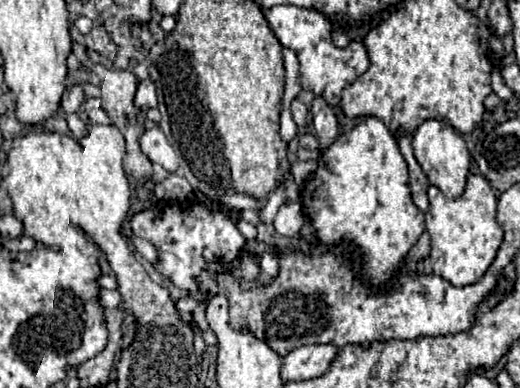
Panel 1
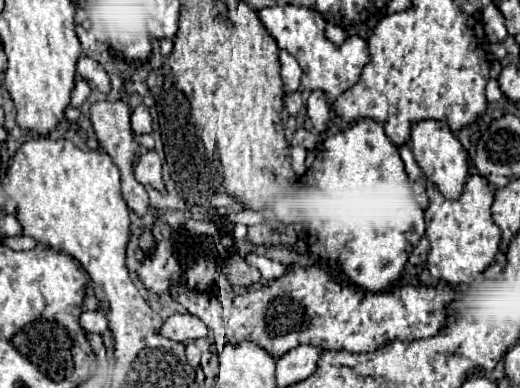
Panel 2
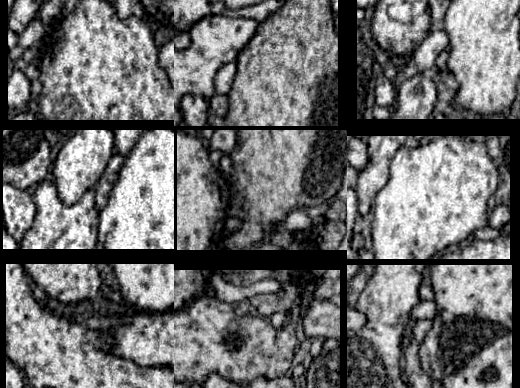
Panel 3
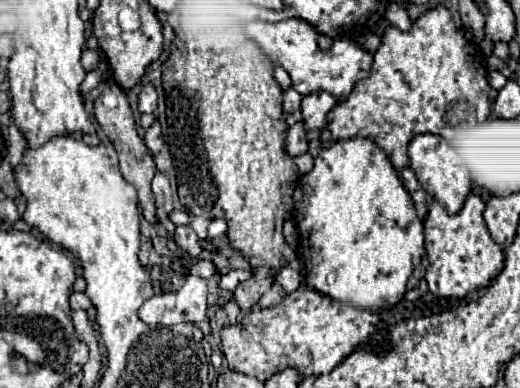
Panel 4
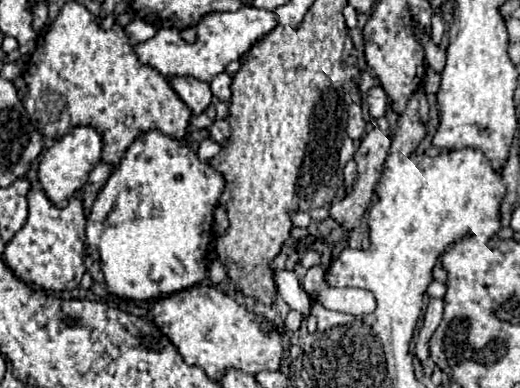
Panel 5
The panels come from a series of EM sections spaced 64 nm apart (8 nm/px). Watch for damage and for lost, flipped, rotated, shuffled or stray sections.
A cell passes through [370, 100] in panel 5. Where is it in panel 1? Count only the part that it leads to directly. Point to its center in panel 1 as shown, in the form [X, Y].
[145, 98]

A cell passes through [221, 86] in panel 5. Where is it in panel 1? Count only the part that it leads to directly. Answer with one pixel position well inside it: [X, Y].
[299, 111]

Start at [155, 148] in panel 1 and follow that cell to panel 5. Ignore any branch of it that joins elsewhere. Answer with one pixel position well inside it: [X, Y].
[356, 126]

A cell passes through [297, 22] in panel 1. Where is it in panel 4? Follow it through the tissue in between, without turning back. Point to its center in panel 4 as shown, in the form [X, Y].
[293, 43]

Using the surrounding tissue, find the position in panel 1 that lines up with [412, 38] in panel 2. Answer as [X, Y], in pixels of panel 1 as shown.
[414, 38]

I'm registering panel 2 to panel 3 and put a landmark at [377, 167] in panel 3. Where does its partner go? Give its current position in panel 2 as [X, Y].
[129, 175]

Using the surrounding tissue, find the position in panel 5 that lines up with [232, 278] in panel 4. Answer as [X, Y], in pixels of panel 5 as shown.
[279, 270]

